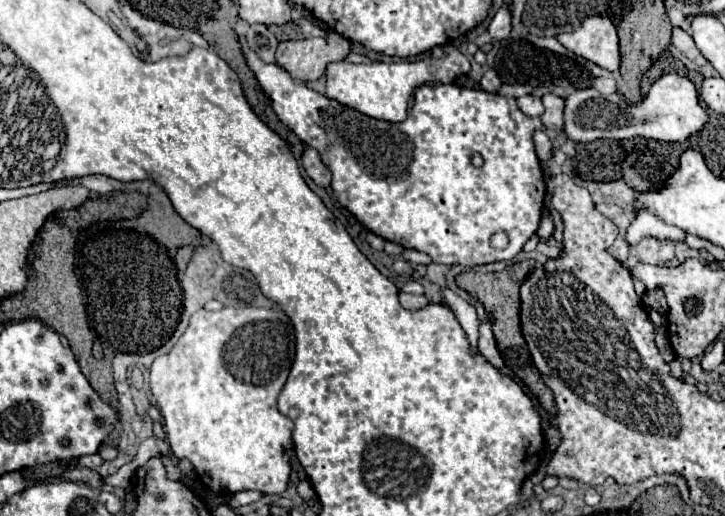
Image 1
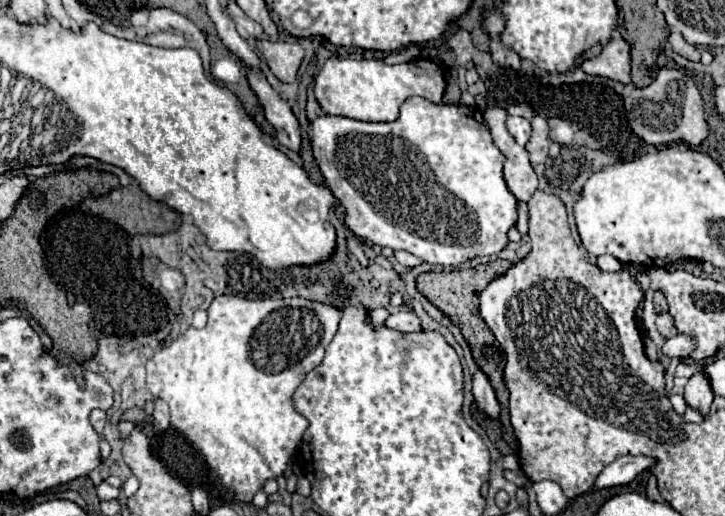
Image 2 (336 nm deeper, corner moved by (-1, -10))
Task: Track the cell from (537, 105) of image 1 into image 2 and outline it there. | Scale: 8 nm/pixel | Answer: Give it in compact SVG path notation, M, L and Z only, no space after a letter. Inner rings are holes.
M508 116L506 128L508 128L508 132L512 134L512 138L514 138L520 146L524 146L526 140L530 140L530 122L528 122L526 118Z

